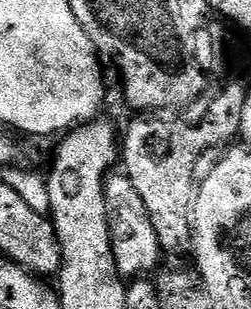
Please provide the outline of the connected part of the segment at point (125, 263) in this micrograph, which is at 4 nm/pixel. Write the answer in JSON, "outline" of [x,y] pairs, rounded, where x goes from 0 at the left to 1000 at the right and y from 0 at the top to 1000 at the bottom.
{"outline":[[[498,563],[458,566],[430,566],[418,586],[418,680],[442,718],[450,835],[478,893],[570,900],[602,887],[586,880],[614,883],[637,864],[641,806],[625,744],[610,744],[610,718],[594,718],[594,680],[578,680],[578,654],[562,654],[546,615],[530,615],[522,579]]]}

